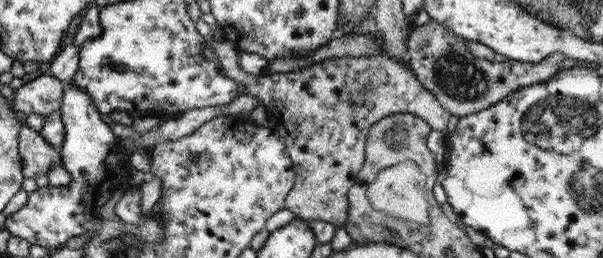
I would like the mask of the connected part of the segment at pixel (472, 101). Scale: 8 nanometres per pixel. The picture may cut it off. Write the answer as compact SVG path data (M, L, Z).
M435 20L420 26L413 25L406 43L408 63L417 74L417 79L450 114L458 117L480 112L525 86L544 83L571 64L564 54L548 56L539 63L522 63L511 59L504 62L488 61L472 55L466 43L464 38L456 36Z

